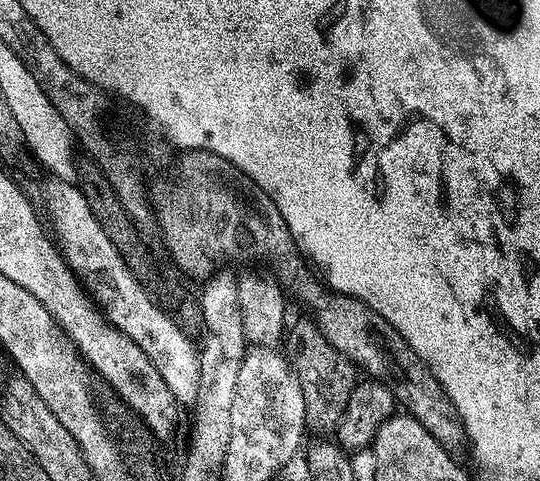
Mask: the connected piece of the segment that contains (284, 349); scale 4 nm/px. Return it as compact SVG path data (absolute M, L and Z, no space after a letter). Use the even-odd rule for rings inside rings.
M306 319L299 320L292 328L290 325L286 329L281 341L281 352L295 377L300 379L308 417L316 416L323 423L324 430L331 434L334 433L343 408L350 398L350 392L357 382L357 370L325 339L318 325L312 319Z

